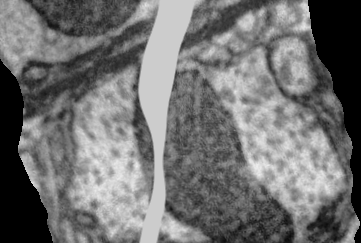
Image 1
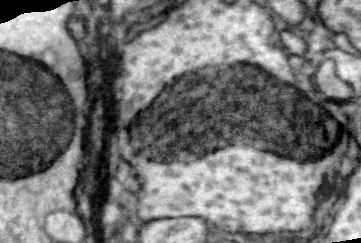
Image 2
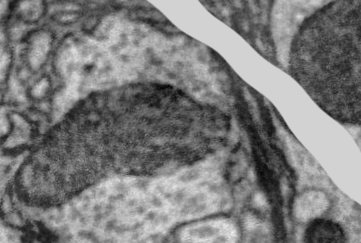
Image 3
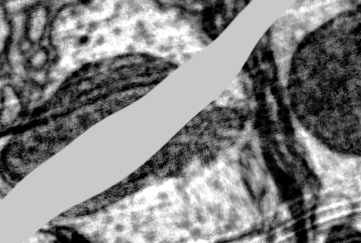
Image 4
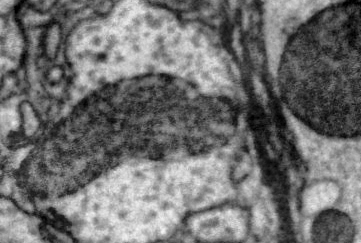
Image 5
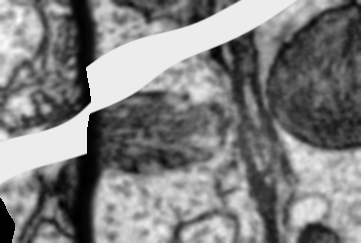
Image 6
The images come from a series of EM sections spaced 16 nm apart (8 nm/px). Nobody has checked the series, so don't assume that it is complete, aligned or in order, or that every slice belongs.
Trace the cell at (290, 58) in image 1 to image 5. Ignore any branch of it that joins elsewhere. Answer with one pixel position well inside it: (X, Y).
(228, 224)

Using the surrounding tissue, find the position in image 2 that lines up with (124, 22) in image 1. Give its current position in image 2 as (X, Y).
(74, 133)

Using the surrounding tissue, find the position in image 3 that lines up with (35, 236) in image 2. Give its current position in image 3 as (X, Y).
(341, 207)

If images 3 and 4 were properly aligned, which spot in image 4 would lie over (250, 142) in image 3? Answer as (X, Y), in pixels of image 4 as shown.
(262, 142)

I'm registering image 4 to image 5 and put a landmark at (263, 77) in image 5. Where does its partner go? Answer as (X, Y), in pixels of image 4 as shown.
(274, 88)

